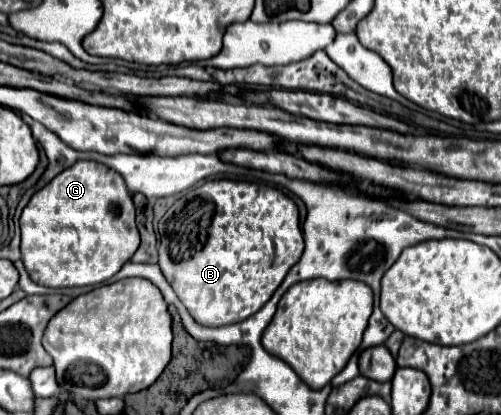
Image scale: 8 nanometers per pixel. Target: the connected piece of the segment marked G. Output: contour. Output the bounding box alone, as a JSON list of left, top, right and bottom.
[22,160,140,288]

